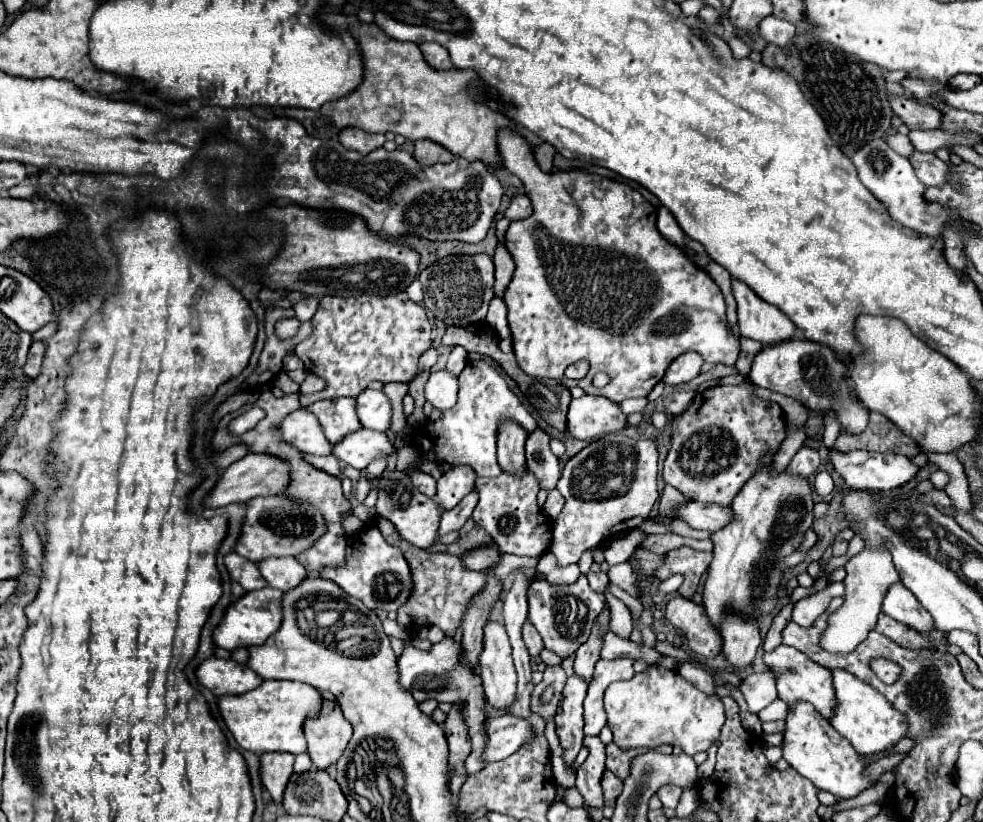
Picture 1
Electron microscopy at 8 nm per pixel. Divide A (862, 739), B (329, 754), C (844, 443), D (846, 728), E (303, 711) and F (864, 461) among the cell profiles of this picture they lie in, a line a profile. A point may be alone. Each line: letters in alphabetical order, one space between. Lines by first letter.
A D
B
C
E
F

